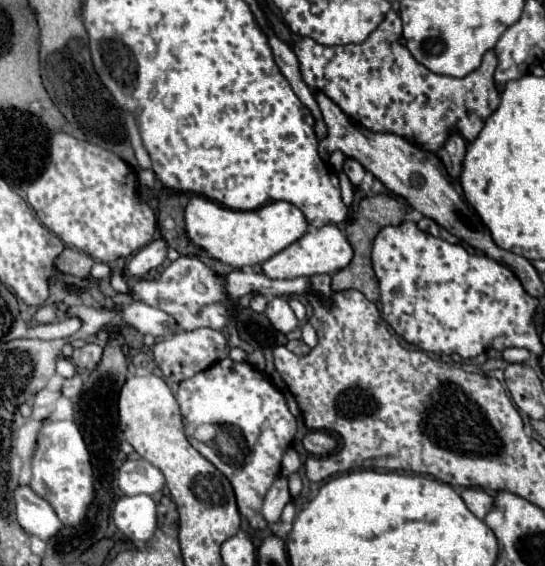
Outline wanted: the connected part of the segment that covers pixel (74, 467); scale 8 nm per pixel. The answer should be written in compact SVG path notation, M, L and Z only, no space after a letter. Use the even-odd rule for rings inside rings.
M46 421L38 431L30 489L54 507L64 525L78 527L86 523L86 511L90 509L90 503L94 503L94 473L90 453L74 421Z

